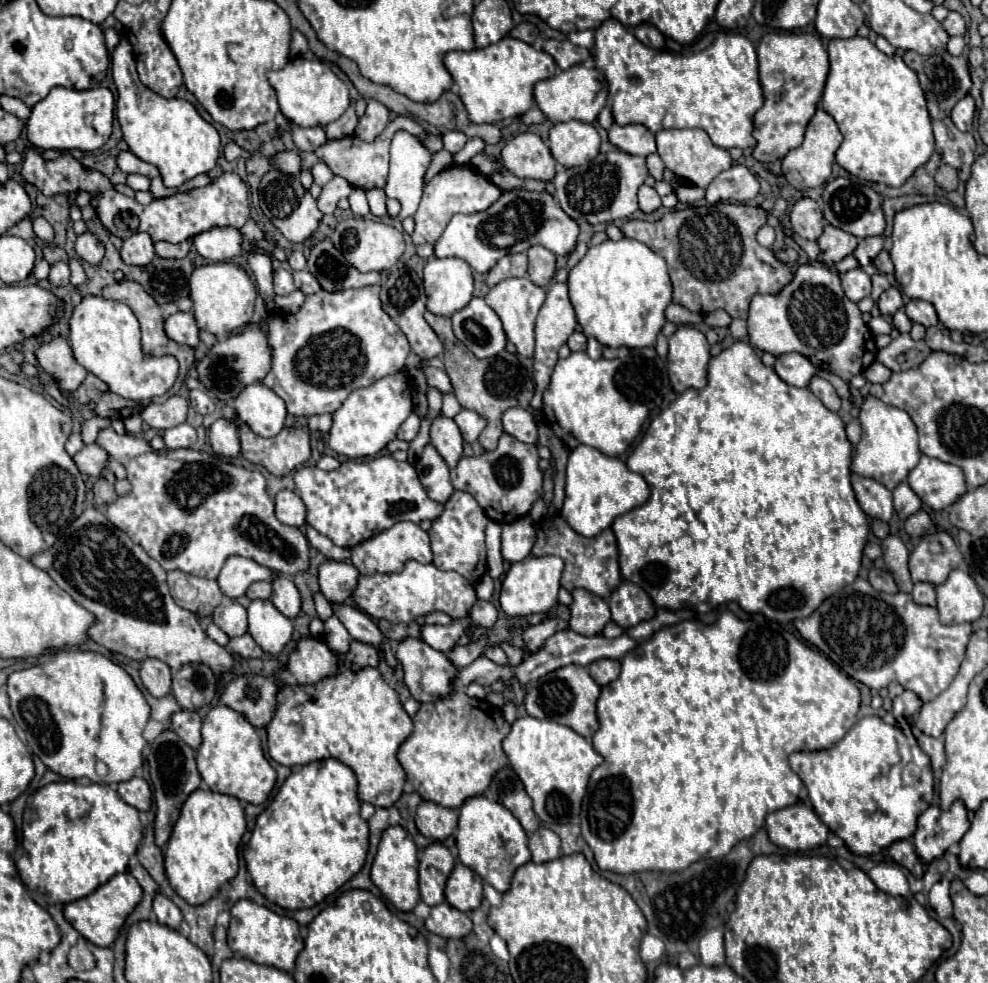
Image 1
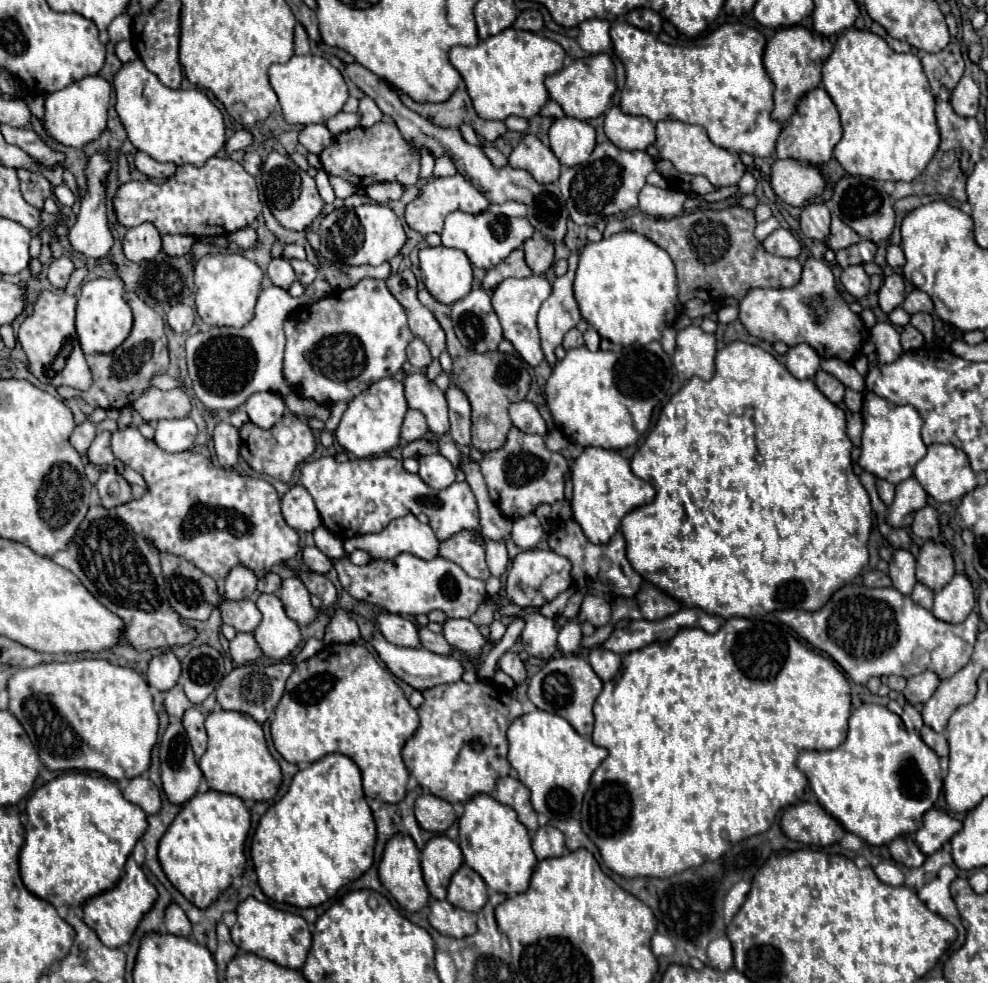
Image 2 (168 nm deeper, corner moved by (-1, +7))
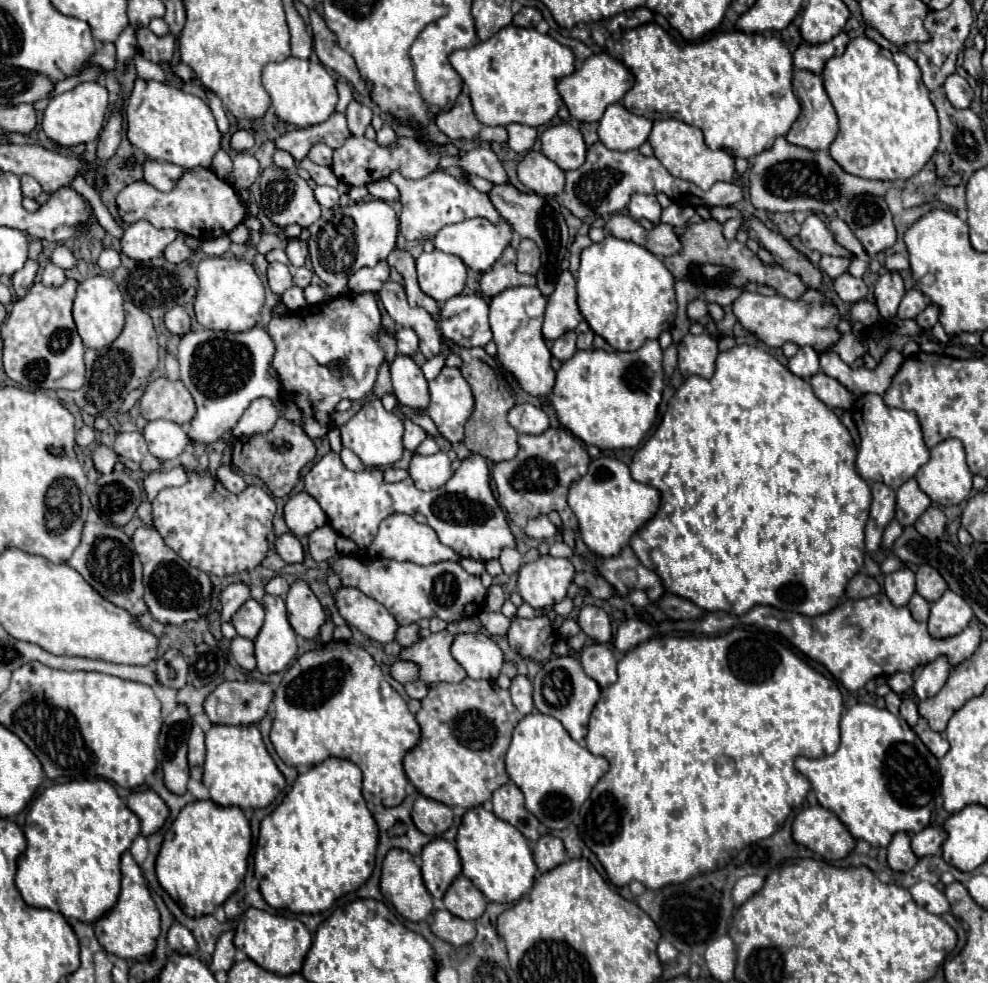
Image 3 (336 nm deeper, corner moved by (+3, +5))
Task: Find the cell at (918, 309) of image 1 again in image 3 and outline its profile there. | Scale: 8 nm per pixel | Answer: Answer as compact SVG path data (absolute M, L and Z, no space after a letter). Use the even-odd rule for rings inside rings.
M908 290L898 308L900 320L914 320L926 308L926 298L920 290Z

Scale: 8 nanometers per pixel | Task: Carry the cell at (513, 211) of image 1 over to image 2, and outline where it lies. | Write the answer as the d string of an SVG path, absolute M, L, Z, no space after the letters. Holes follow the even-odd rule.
M502 202L502 204L490 204L480 214L466 214L466 212L452 212L446 218L444 230L442 230L442 246L464 250L470 262L478 268L490 270L492 266L500 264L512 250L520 248L536 228L528 220L528 206L522 202Z

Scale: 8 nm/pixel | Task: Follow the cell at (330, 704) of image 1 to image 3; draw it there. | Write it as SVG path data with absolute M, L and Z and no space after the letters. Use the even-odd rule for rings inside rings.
M328 642L324 644L322 648L318 650L310 650L306 654L302 654L282 676L282 682L274 694L274 722L272 722L272 732L270 732L270 740L278 752L278 756L288 764L288 766L316 766L320 762L324 762L326 758L330 756L336 756L336 758L346 758L350 762L354 762L362 774L364 774L364 800L366 802L372 802L372 804L382 804L382 806L398 806L404 796L406 796L406 786L408 786L408 778L404 774L404 768L402 768L402 760L404 756L420 742L420 726L416 722L416 716L408 710L406 702L402 700L402 696L386 682L380 666L374 662L374 658L360 646L350 646L346 642Z

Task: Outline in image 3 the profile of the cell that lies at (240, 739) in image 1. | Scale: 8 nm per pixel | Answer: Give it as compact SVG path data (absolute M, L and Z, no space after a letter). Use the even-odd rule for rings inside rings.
M256 724L250 726L212 726L206 734L206 764L204 764L204 786L210 798L218 806L266 808L284 790L286 780L272 756L268 754L260 730Z

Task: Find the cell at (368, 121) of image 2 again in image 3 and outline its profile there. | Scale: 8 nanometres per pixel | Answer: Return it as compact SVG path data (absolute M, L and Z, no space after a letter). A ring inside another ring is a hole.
M352 100L348 104L348 110L346 110L346 122L348 122L348 130L354 134L354 136L364 136L364 130L366 126L370 124L372 120L372 110L364 104L358 104L356 100Z

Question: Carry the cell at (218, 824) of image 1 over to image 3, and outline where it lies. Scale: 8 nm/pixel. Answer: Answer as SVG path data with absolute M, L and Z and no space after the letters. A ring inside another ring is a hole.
M212 800L190 802L180 810L164 836L156 860L158 882L188 916L200 918L212 914L244 880L250 848L250 824L238 806L224 808Z

